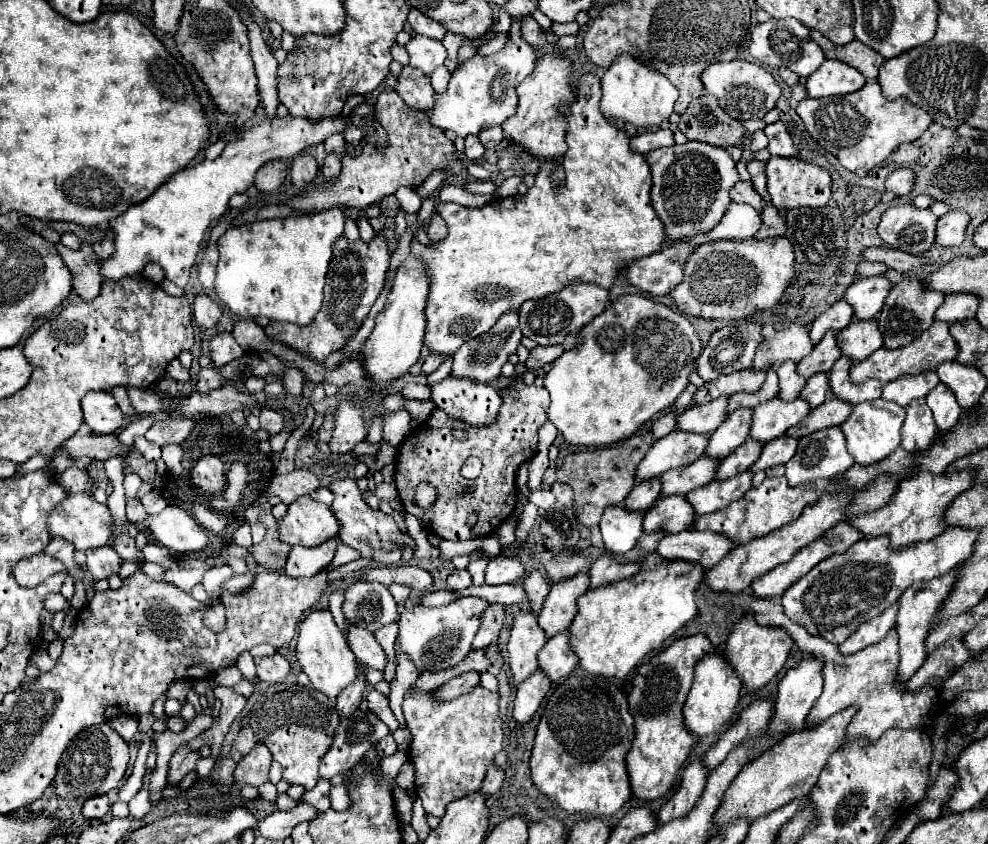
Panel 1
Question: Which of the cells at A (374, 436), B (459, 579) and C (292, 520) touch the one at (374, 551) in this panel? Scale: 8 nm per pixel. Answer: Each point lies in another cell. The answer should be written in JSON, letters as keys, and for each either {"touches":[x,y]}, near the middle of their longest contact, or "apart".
{"A":"apart","B":"apart","C":{"touches":[336,519]}}

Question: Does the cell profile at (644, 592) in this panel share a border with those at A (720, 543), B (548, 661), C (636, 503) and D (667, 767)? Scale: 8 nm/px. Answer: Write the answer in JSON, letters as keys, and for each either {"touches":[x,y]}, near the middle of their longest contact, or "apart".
{"A":{"touches":[687,560]},"B":{"touches":[572,649]},"C":"apart","D":{"touches":[644,658]}}

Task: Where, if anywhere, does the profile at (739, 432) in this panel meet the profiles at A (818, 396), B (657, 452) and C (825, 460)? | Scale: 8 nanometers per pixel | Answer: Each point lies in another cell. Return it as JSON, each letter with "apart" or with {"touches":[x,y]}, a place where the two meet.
{"A":"apart","B":{"touches":[707,444]},"C":"apart"}

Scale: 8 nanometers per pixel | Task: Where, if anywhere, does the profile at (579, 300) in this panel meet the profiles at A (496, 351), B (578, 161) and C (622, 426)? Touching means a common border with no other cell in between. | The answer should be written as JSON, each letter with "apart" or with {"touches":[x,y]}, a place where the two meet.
{"A":{"touches":[519,324]},"B":{"touches":[561,289]},"C":{"touches":[594,317]}}

